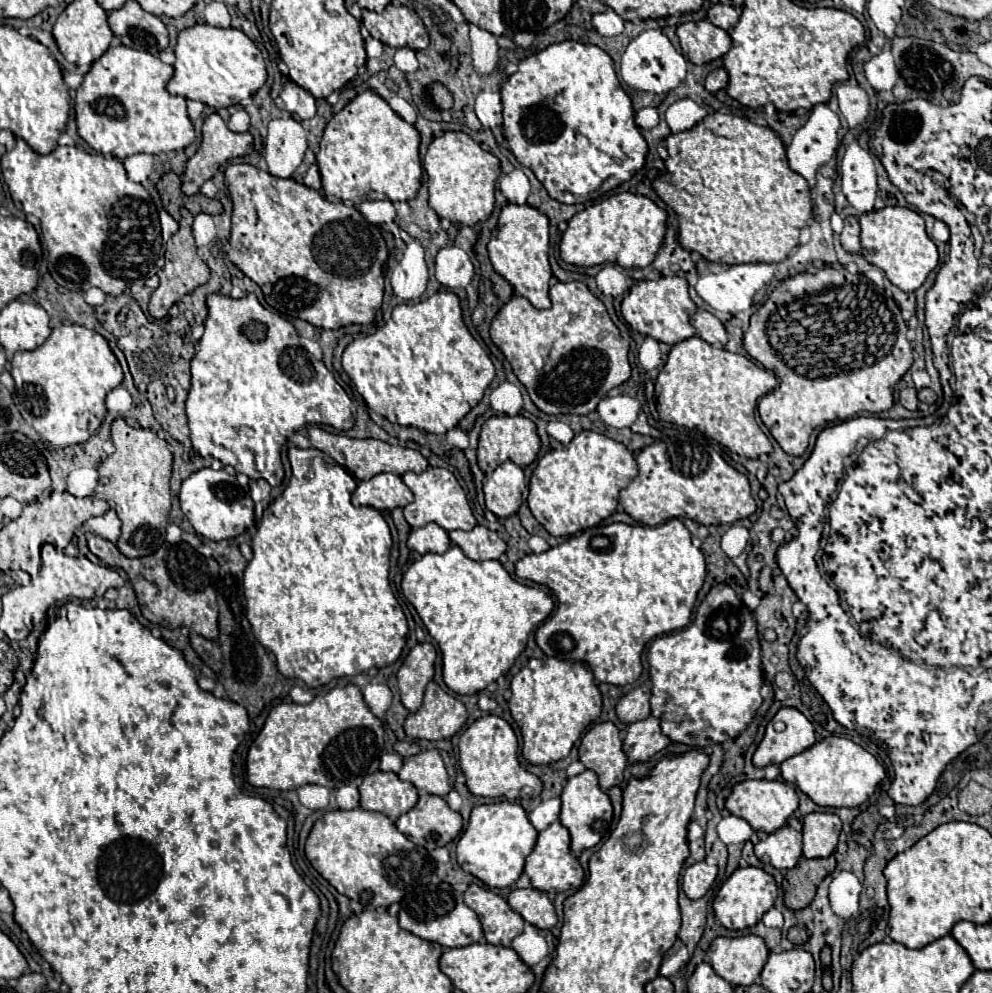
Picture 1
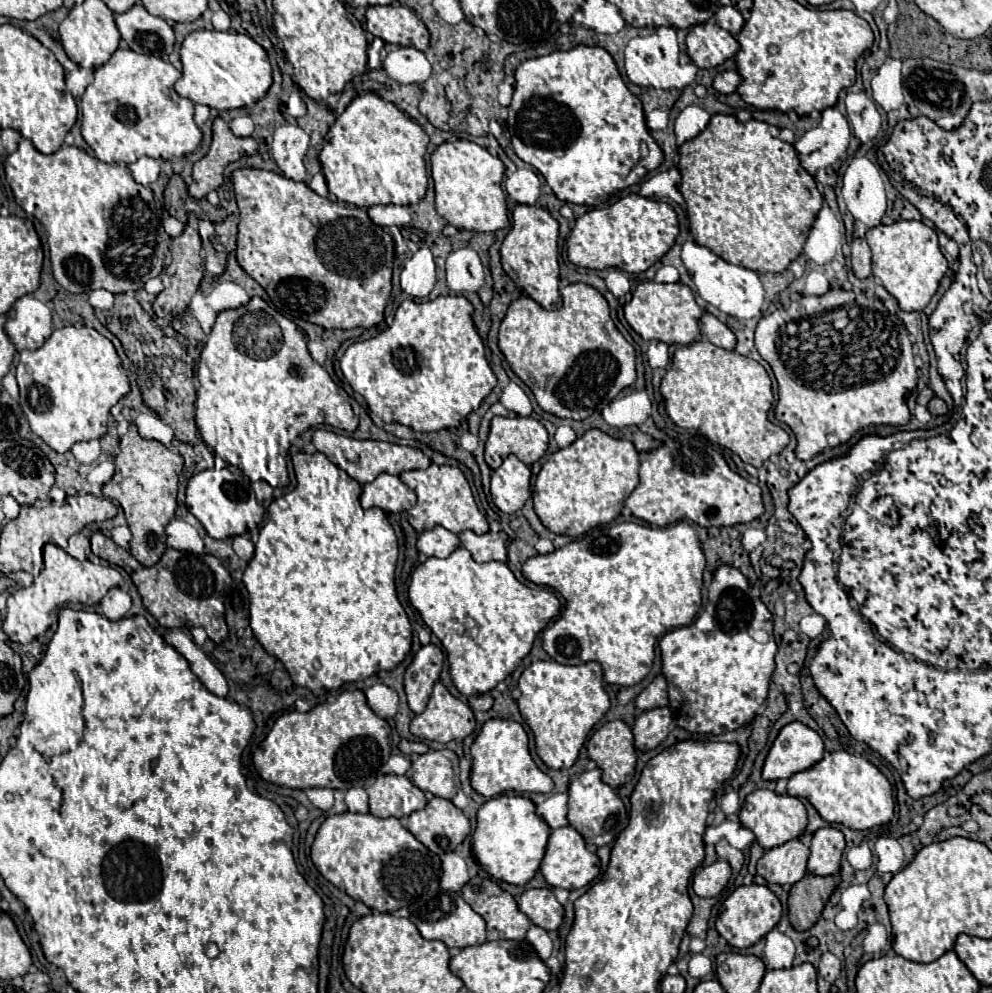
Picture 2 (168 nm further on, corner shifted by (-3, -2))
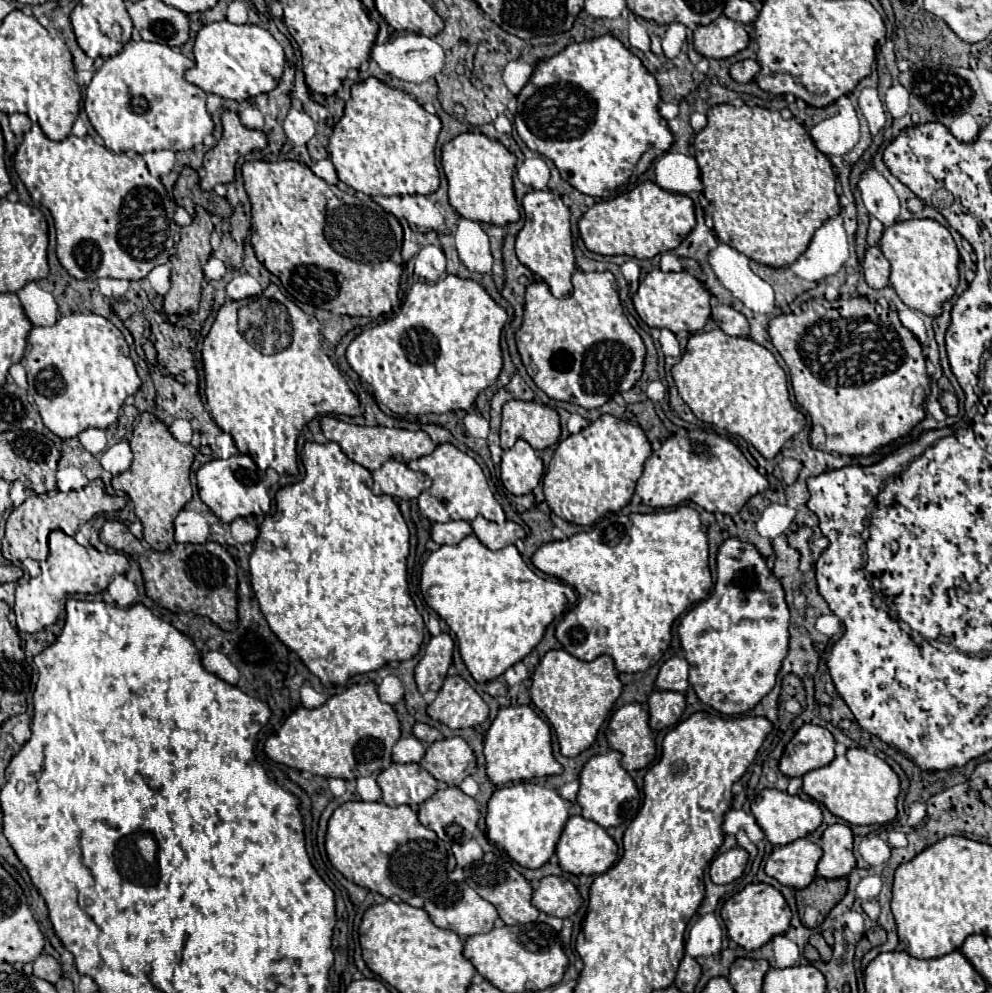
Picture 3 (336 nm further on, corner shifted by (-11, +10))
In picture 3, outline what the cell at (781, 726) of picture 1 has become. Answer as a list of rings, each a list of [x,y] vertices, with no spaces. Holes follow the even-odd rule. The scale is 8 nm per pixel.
[[[803,725],[783,751],[779,769],[785,777],[803,777],[835,759],[833,735],[817,725]]]

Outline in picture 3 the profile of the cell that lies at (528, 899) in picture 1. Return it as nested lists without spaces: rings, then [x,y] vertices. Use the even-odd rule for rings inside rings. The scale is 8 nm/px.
[[[549,875],[539,881],[539,887],[533,893],[533,905],[547,915],[563,919],[575,915],[583,905],[583,899],[569,879]]]

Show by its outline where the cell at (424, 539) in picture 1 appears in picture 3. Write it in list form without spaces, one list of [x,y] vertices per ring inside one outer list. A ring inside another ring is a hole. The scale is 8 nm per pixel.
[[[449,521],[449,523],[433,523],[431,539],[439,545],[457,545],[463,537],[471,535],[473,529],[467,521]]]

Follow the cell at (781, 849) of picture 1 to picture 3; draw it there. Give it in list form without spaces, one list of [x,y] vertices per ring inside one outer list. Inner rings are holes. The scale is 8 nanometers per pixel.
[[[797,839],[783,847],[773,847],[773,853],[767,859],[765,873],[777,879],[781,885],[791,889],[803,889],[817,877],[817,863],[823,851],[819,845]]]

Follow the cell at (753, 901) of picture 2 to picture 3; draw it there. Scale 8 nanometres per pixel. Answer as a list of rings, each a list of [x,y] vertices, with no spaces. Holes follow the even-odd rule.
[[[757,883],[757,885],[747,885],[741,893],[731,897],[723,911],[721,917],[727,927],[727,935],[745,951],[755,951],[769,943],[775,935],[785,935],[789,929],[791,921],[791,909],[787,907],[785,897],[771,885]]]

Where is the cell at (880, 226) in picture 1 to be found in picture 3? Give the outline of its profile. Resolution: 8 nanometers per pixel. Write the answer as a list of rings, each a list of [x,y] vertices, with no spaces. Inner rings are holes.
[[[933,219],[899,221],[883,231],[879,249],[891,263],[891,287],[899,299],[929,317],[939,317],[941,307],[955,295],[959,285],[959,251],[947,227]]]

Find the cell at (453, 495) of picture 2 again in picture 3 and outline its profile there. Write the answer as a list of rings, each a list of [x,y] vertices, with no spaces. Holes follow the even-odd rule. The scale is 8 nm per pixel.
[[[441,443],[441,445],[437,445],[437,449],[433,453],[411,461],[409,467],[413,471],[421,471],[433,479],[433,485],[419,495],[419,511],[429,521],[433,521],[433,523],[455,521],[455,519],[473,521],[477,515],[483,515],[485,519],[495,521],[495,523],[505,521],[505,513],[503,513],[501,505],[495,501],[481,467],[477,465],[477,461],[473,457],[459,451],[455,445]]]

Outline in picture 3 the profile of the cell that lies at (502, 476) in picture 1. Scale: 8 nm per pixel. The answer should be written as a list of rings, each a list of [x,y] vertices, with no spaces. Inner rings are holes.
[[[523,439],[503,453],[501,459],[501,481],[513,495],[531,493],[543,477],[543,461],[539,453]]]

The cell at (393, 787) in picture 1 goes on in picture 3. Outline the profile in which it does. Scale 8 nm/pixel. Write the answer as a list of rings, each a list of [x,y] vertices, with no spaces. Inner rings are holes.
[[[391,763],[377,775],[377,783],[389,807],[419,807],[437,791],[437,779],[417,763]]]

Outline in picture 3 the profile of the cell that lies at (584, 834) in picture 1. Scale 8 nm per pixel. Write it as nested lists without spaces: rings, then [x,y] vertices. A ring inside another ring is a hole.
[[[609,749],[603,755],[593,755],[579,777],[581,789],[577,793],[577,803],[583,809],[583,817],[595,821],[601,827],[617,827],[629,823],[639,811],[639,789],[631,775],[621,767],[621,753]]]

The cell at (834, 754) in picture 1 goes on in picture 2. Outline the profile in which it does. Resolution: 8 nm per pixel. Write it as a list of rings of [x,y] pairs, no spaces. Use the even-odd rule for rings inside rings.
[[[829,751],[813,767],[789,777],[787,793],[805,797],[829,823],[843,823],[851,829],[871,829],[889,823],[893,817],[893,797],[887,777],[865,757],[847,751]]]

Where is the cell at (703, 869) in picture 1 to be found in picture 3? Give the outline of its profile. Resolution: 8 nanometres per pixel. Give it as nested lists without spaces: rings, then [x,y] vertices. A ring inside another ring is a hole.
[[[733,847],[727,853],[717,855],[711,863],[711,869],[709,869],[711,881],[721,885],[721,883],[731,883],[731,881],[739,879],[745,871],[747,859],[749,859],[749,855],[743,847]]]

